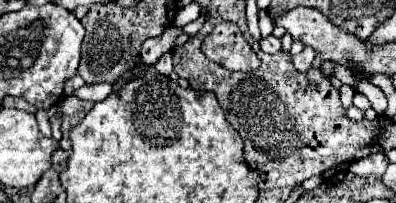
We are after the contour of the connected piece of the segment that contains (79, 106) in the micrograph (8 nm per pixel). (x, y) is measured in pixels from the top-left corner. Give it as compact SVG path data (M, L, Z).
M66 96L60 100L58 104L58 116L62 120L62 140L60 140L60 150L64 150L64 158L66 154L72 150L70 146L70 136L68 136L68 130L78 124L82 120L82 116L92 108L92 102L84 102L84 100L78 100L76 96Z

